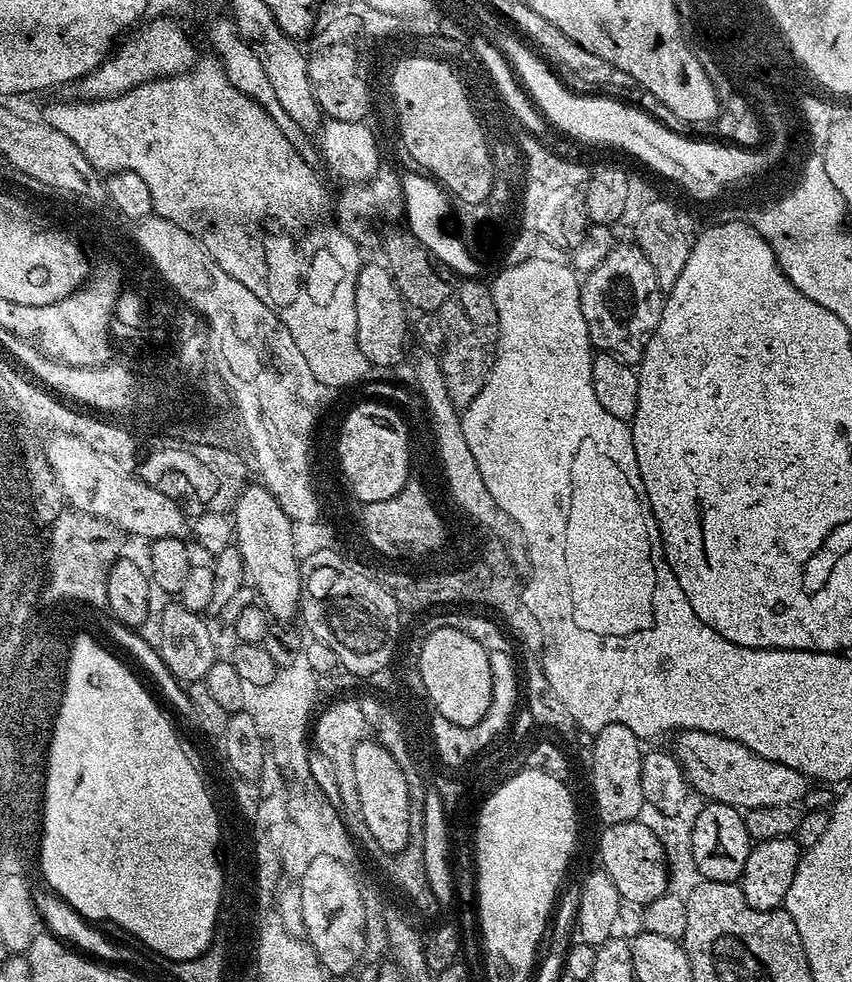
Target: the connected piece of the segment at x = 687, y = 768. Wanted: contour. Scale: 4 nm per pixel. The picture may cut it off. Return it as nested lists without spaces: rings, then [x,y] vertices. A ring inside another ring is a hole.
[[[693,728],[683,729],[676,738],[675,758],[684,771],[691,791],[701,792],[705,801],[728,804],[741,810],[758,806],[796,806],[810,791],[809,777],[777,760],[767,760],[754,754],[754,750],[742,746],[742,742],[735,739]]]

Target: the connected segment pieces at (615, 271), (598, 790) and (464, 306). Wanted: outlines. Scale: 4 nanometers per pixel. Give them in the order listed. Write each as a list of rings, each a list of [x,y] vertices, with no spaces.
[[[634,242],[613,243],[612,249],[608,251],[608,256],[602,258],[602,262],[598,262],[598,266],[593,272],[587,273],[586,279],[580,286],[582,318],[586,318],[588,336],[592,339],[593,349],[609,356],[616,356],[626,364],[639,365],[654,330],[658,330],[665,295],[665,289],[658,286],[658,278],[654,278],[654,266],[650,266],[646,254],[642,254],[640,247]]]
[[[615,724],[614,726],[606,726],[601,732],[595,733],[594,739],[596,741],[592,744],[592,796],[596,799],[596,812],[598,815],[604,819],[603,823],[605,825],[617,824],[618,822],[630,822],[631,820],[637,819],[641,815],[640,811],[645,811],[646,805],[645,800],[642,794],[642,764],[643,764],[643,755],[642,755],[642,741],[637,738],[634,734],[634,730],[630,730],[626,726],[621,724]]]
[[[476,278],[465,279],[453,287],[450,298],[441,306],[439,316],[446,330],[444,351],[439,353],[442,374],[445,376],[446,390],[453,403],[460,410],[468,407],[486,386],[488,375],[496,361],[496,347],[500,341],[498,310],[494,306],[492,289],[487,283],[479,284]]]

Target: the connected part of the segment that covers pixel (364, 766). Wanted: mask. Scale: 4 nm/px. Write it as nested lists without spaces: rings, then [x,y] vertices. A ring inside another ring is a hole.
[[[376,738],[361,740],[354,750],[354,782],[358,782],[362,818],[366,818],[366,826],[370,826],[377,849],[384,854],[402,852],[410,838],[410,794],[394,754]]]

